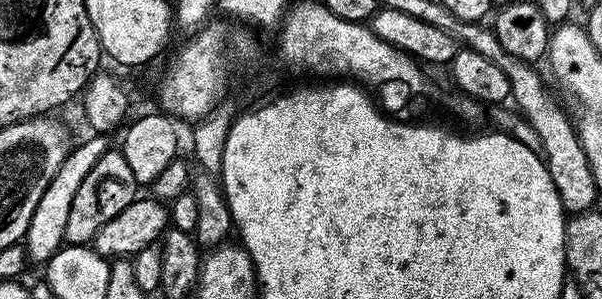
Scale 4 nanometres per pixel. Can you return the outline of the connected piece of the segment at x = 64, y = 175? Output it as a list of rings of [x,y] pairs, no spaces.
[[[95,133],[90,136],[79,148],[68,150],[64,163],[60,166],[59,172],[48,182],[48,185],[37,205],[32,219],[29,222],[28,229],[25,232],[25,250],[26,256],[33,262],[39,262],[39,265],[46,264],[48,260],[56,254],[65,241],[64,233],[66,222],[69,219],[70,206],[73,203],[74,194],[77,189],[81,189],[81,181],[93,169],[93,165],[104,162],[107,151],[108,136],[103,133]]]

